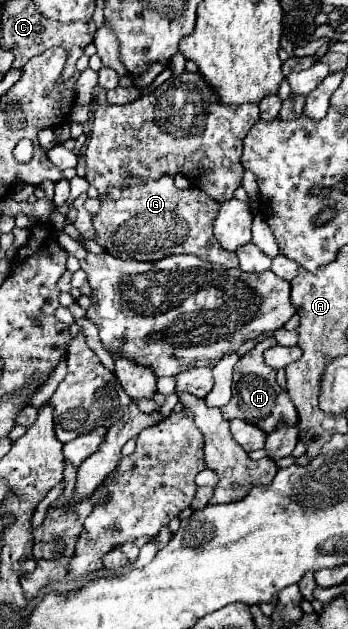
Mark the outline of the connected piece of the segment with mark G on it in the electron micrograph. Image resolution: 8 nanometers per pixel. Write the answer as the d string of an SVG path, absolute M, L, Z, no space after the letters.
M162 176L156 182L154 180L140 182L138 178L134 178L134 182L130 182L130 184L132 186L122 188L122 190L112 188L108 198L102 202L100 212L92 218L94 228L98 232L96 242L108 254L122 258L122 260L146 260L146 262L160 260L160 258L166 258L172 254L194 254L206 262L214 262L214 264L222 264L222 266L238 266L236 254L224 252L212 234L212 224L216 220L216 206L220 206L214 198L208 198L208 194L204 194L196 186L178 190L170 176Z

